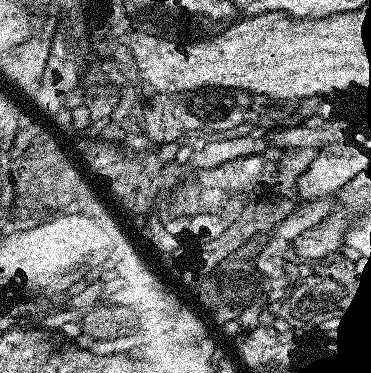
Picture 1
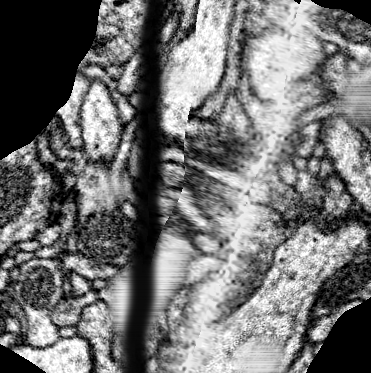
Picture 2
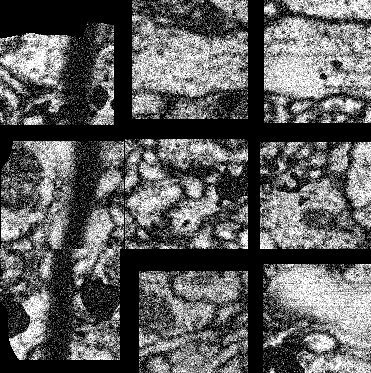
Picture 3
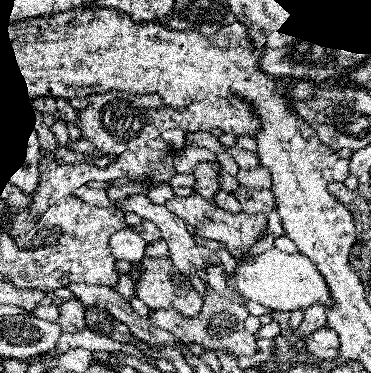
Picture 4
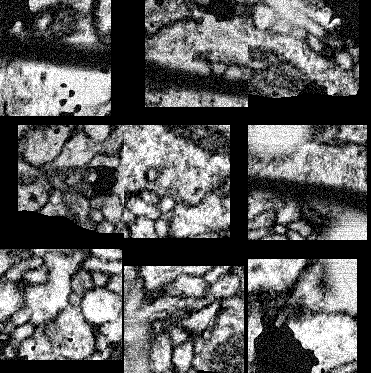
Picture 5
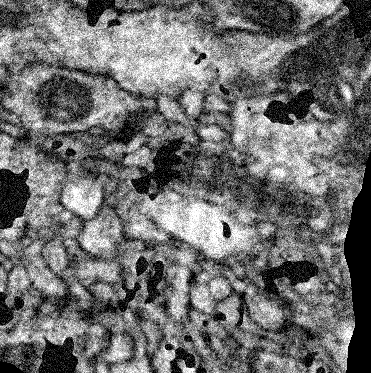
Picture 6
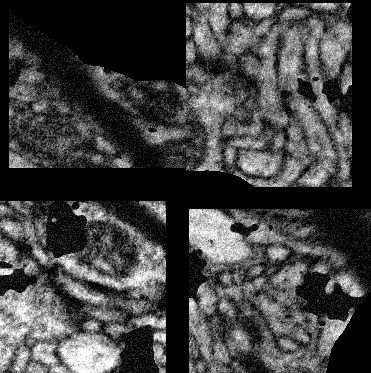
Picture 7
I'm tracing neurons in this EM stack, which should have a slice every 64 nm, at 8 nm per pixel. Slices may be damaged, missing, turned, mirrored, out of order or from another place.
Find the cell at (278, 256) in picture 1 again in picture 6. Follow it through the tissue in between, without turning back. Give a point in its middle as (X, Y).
(17, 284)

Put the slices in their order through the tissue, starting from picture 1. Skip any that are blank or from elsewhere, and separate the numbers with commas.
1, 2, 3, 4, 5, 6, 7

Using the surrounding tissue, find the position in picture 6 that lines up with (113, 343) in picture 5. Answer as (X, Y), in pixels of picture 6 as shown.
(67, 276)

